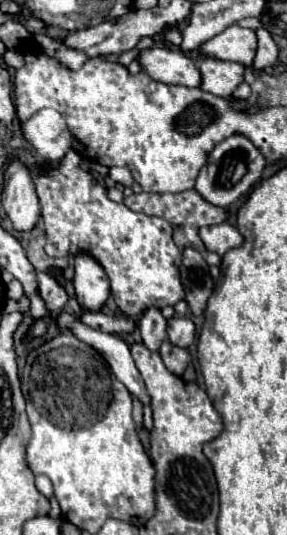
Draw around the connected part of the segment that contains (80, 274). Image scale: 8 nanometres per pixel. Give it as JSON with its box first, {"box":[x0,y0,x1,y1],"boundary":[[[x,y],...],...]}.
{"box":[74,254,110,312],"boundary":[[[90,254],[76,256],[74,290],[78,304],[88,312],[100,312],[110,296],[108,276]]]}

